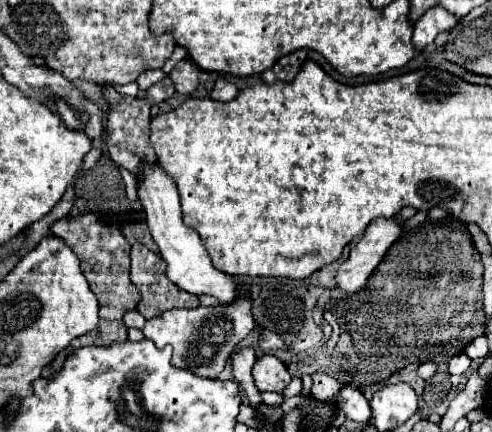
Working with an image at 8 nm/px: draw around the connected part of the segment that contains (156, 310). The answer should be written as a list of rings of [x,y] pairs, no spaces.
[[[134,243],[132,245],[132,267],[130,267],[130,281],[140,289],[142,299],[138,303],[138,311],[146,317],[146,319],[154,319],[160,317],[164,311],[174,309],[174,307],[196,307],[198,299],[192,293],[182,291],[178,285],[174,285],[168,277],[166,277],[166,263],[162,261],[160,255],[152,253],[148,247]]]

